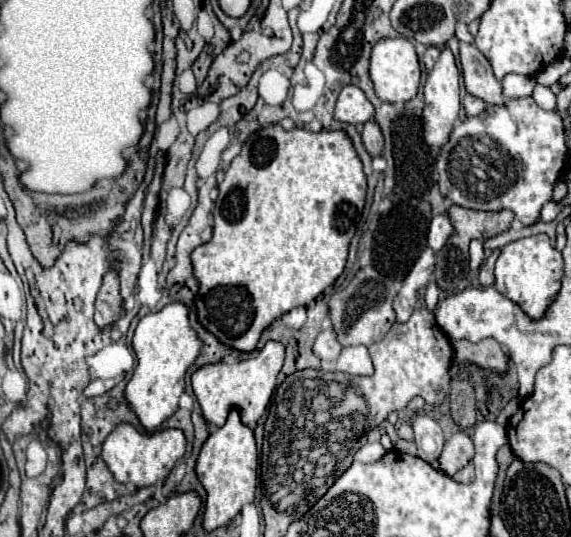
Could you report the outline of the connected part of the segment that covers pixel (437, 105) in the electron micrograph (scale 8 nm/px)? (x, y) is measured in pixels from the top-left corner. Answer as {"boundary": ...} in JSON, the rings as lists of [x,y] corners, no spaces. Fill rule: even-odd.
{"boundary":[[[444,47],[440,53],[440,59],[436,61],[434,69],[430,71],[426,83],[424,83],[424,139],[426,143],[432,147],[432,151],[436,151],[438,147],[442,147],[448,141],[448,135],[458,119],[458,111],[460,111],[460,73],[456,67],[456,59],[450,51],[450,47]]]}

